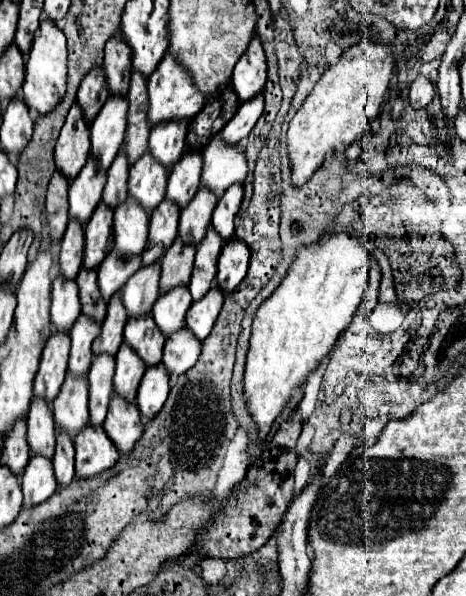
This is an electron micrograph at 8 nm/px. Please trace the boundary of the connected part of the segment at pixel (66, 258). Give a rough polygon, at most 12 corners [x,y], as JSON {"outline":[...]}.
{"outline":[[71,218],[61,238],[59,266],[75,278],[83,264],[85,228]]}

